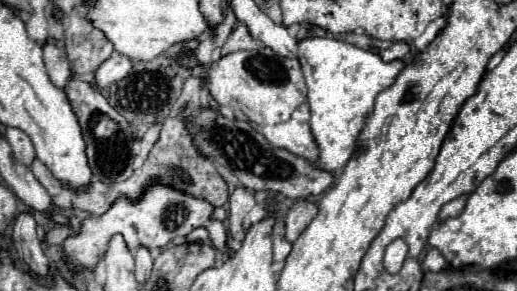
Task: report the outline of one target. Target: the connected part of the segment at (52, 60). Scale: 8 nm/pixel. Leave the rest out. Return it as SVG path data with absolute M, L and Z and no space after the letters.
M45 43L43 45L43 59L45 59L49 79L53 81L55 87L63 89L67 85L67 81L73 77L69 61L65 57L65 51L57 49L57 45L53 45L53 43Z

